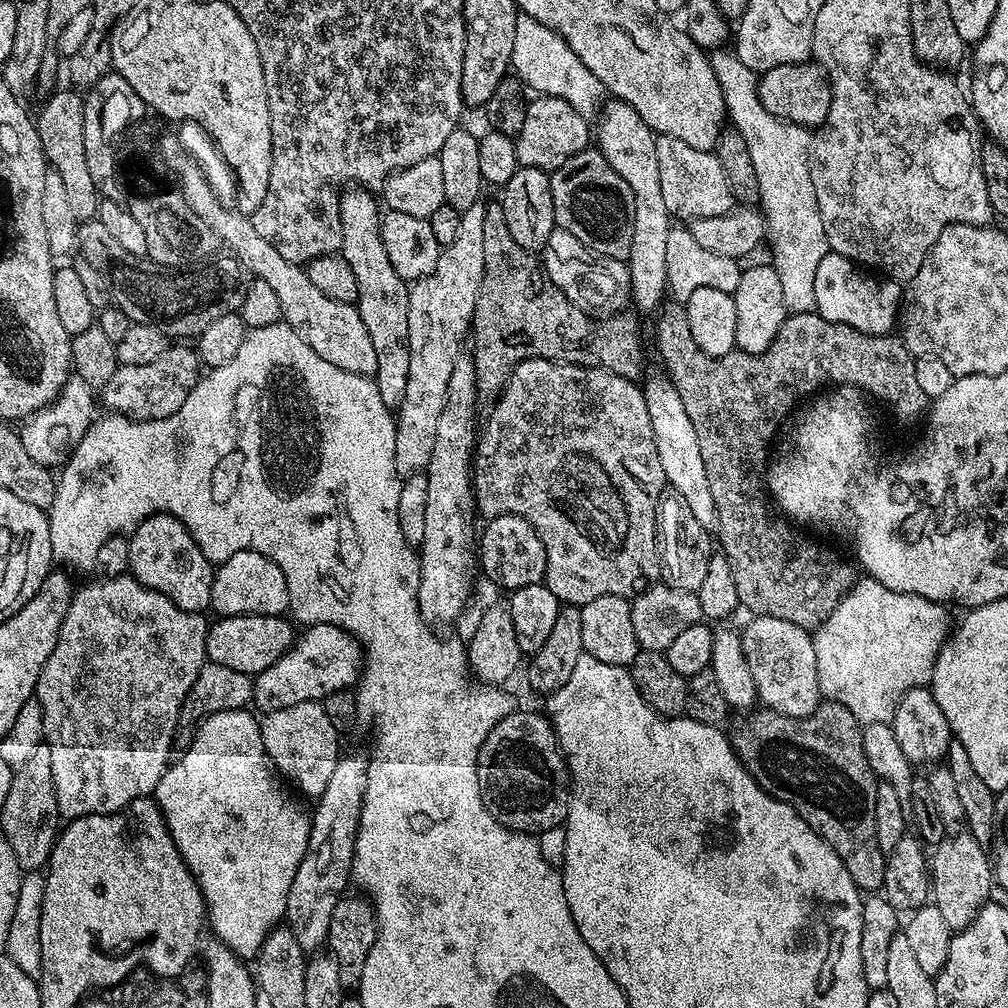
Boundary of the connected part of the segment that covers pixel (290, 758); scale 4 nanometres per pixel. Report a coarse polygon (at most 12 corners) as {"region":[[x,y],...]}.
{"region":[[315,700],[260,720],[281,777],[319,798],[342,755]]}

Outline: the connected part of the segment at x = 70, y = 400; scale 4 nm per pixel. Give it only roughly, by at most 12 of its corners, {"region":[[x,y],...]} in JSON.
{"region":[[69,375],[59,396],[19,425],[34,462],[63,465],[97,412]]}

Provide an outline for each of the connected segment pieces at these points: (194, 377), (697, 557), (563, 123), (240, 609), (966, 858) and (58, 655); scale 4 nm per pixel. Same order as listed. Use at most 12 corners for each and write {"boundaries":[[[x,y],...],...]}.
{"boundaries":[[[197,349],[117,366],[105,409],[161,420],[201,378]],[[682,497],[658,509],[660,575],[674,590],[709,583],[714,540]],[[562,98],[529,99],[514,138],[519,167],[550,174],[589,147]],[[239,552],[213,571],[220,616],[284,616],[286,578]],[[961,830],[930,852],[930,896],[963,932],[994,889],[985,845]],[[75,589],[34,699],[61,817],[151,797],[209,621]]]}

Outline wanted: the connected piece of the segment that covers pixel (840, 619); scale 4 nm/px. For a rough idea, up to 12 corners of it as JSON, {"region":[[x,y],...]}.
{"region":[[857,579],[814,632],[821,693],[891,725],[945,605]]}

